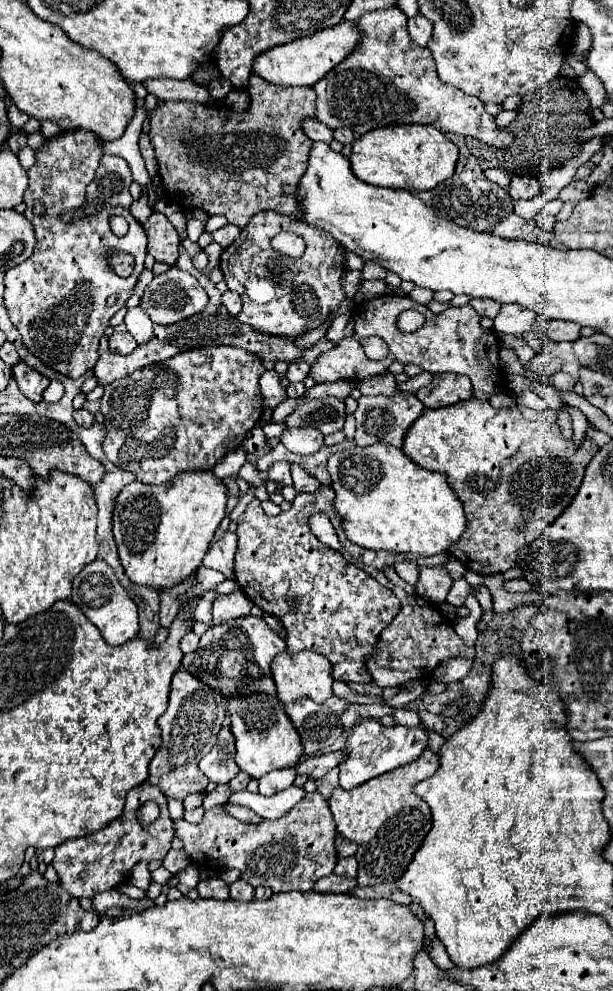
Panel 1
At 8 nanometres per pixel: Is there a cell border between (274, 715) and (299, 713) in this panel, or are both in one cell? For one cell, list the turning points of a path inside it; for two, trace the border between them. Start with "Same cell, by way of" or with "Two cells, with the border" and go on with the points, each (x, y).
Two cells, with the border (285, 705), (284, 710), (290, 717), (290, 720), (292, 720), (294, 728), (296, 728), (300, 735), (301, 743), (303, 743), (304, 757)

